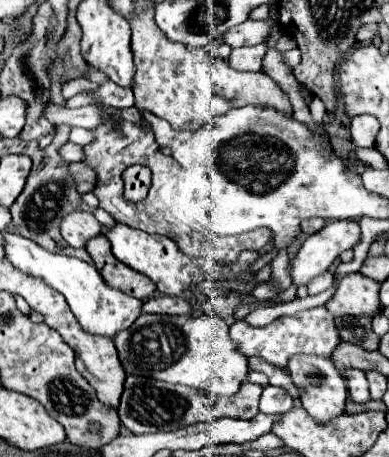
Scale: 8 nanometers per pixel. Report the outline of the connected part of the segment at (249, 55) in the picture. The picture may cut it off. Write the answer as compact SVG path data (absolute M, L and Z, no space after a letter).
M253 45L253 47L239 47L233 49L227 63L237 71L261 71L261 61L267 53L267 45Z

